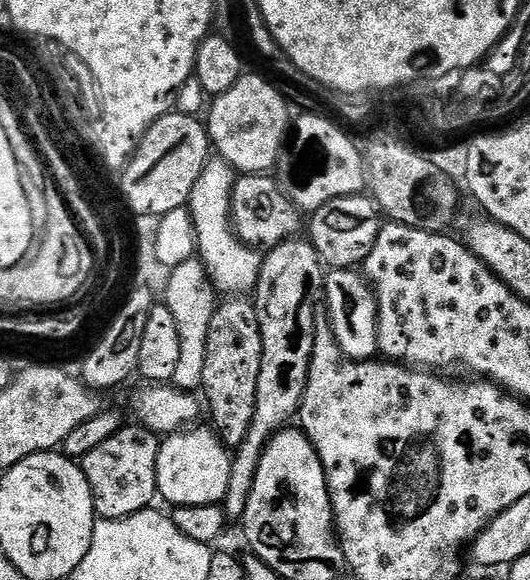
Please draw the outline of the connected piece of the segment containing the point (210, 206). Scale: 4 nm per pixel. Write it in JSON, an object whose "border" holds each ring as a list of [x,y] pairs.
{"border":[[[210,159],[191,191],[187,208],[193,218],[195,253],[204,263],[213,288],[221,295],[249,295],[257,288],[263,257],[254,246],[245,245],[237,238],[233,222],[229,220],[234,180],[233,166],[220,159]]]}

